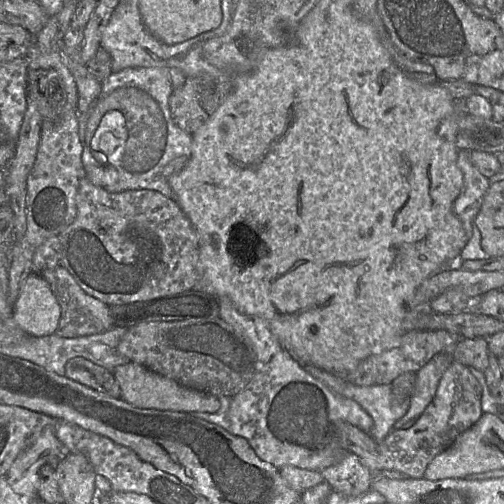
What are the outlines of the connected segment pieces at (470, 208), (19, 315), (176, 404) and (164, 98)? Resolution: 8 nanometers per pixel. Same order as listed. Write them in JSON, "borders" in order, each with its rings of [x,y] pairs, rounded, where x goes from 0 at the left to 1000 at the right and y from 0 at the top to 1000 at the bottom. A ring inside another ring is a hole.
{"borders":[[[[911,298],[907,327],[919,343],[919,375],[899,403],[899,421],[915,438],[929,474],[937,466],[938,437],[974,367],[970,355],[935,323],[935,302],[933,298]]],[[[60,542],[26,607],[32,643],[58,667],[105,665],[119,633],[119,607],[81,546]]],[[[264,716],[232,726],[224,734],[224,742],[236,760],[240,790],[274,810],[429,819],[438,806],[435,788],[361,766],[347,754],[304,738]]],[[[248,135],[208,157],[200,185],[173,222],[155,228],[157,274],[169,272],[167,284],[183,302],[161,306],[165,331],[214,325],[234,339],[234,359],[206,371],[214,381],[294,375],[345,393],[333,351],[369,329],[381,270],[345,242],[335,194],[367,159],[367,147],[353,135]]]]}

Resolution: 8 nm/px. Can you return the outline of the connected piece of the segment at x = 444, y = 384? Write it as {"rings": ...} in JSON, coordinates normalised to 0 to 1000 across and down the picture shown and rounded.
{"rings":[[[897,716],[879,740],[857,796],[812,851],[778,853],[750,879],[748,933],[786,933],[808,948],[839,948],[849,921],[952,829],[954,766],[929,728]]]}

